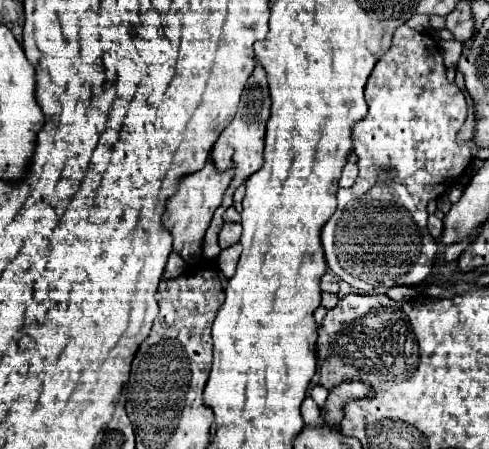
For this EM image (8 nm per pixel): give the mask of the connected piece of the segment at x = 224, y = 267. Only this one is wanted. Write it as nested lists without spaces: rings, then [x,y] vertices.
[[[235,243],[235,245],[231,245],[229,249],[223,249],[223,251],[219,253],[217,265],[219,265],[219,269],[223,271],[225,277],[233,277],[235,267],[237,267],[237,261],[239,261],[239,255],[241,255],[241,245],[239,245],[239,243]]]

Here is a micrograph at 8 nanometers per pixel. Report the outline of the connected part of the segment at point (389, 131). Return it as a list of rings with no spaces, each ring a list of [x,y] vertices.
[[[407,25],[395,29],[389,51],[375,63],[365,85],[365,101],[369,113],[353,125],[351,133],[359,177],[355,185],[337,191],[337,211],[321,229],[329,269],[359,293],[371,293],[377,287],[417,285],[431,275],[439,245],[427,229],[427,205],[445,195],[471,165],[469,143],[457,139],[467,117],[465,95],[445,79],[439,47],[433,41],[433,49],[427,49],[423,33]]]

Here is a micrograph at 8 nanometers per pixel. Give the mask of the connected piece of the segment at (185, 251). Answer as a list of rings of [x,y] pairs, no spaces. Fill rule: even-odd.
[[[209,159],[205,167],[199,169],[197,173],[185,175],[179,181],[179,187],[173,193],[173,197],[169,197],[167,209],[163,213],[163,225],[173,235],[173,251],[177,251],[185,261],[195,261],[201,255],[203,235],[211,223],[213,211],[221,205],[223,193],[229,187],[231,179],[233,179],[233,169],[219,171],[215,169],[215,163]]]

